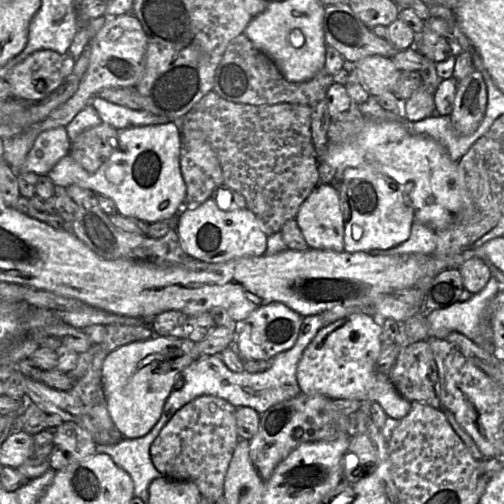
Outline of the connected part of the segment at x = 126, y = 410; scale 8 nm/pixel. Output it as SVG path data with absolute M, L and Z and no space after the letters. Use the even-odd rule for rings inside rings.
M153 338L124 345L111 352L102 367L102 385L109 414L125 438L146 435L159 420L176 377L200 358L196 343L188 338Z

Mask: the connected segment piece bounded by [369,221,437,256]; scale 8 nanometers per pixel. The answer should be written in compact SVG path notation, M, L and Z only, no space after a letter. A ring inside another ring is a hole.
M414 221L409 238L396 247L385 250L372 250L369 253L377 255L413 255L431 254L435 251L437 231L431 227Z

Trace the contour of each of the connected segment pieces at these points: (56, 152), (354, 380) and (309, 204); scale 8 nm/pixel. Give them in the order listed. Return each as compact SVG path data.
M57 127L39 134L19 173L33 172L46 176L69 154L71 141L65 127Z
M353 313L325 325L305 349L297 366L296 377L301 392L330 399L356 399L379 403L386 414L396 420L404 418L412 403L405 399L390 380L390 374L378 370L377 360L382 348L382 322L368 313Z
M318 184L301 205L296 220L311 249L344 251L344 218L333 184Z

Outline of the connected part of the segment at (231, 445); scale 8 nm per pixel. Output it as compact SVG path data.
M200 396L179 409L161 429L150 448L155 468L171 479L195 483L202 495L215 503L224 493L228 467L238 444L236 407L212 396Z

